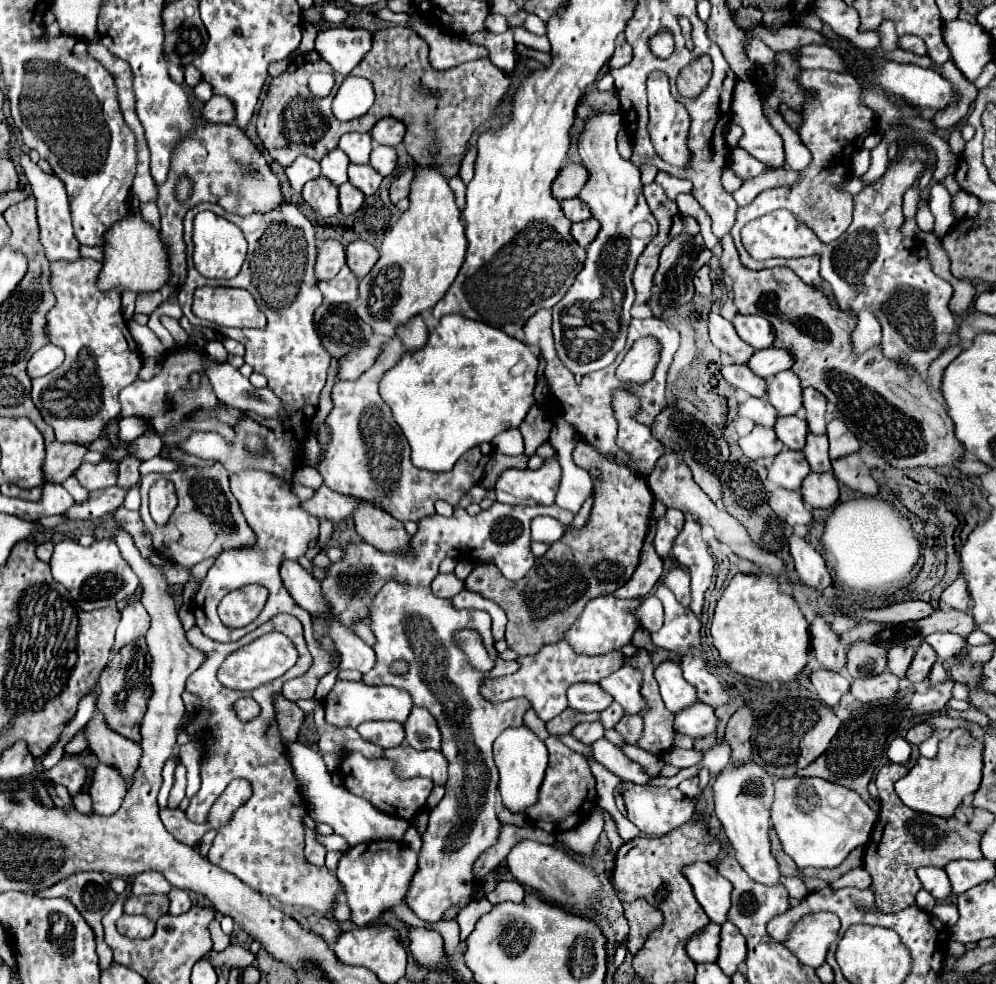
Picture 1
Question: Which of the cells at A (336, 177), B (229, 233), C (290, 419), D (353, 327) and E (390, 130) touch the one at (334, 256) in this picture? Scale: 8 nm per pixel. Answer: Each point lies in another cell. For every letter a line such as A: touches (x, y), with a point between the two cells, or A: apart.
A: apart
B: apart
C: touches (315, 263)
D: apart
E: apart

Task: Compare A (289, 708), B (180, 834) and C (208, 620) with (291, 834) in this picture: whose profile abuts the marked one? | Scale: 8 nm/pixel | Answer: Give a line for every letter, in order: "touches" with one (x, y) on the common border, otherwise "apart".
A: touches (275, 718)
B: touches (194, 821)
C: touches (259, 626)

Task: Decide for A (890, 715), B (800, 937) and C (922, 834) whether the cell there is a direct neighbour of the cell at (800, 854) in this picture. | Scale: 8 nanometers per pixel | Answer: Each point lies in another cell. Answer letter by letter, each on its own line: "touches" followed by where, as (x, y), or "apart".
A: touches (838, 784)
B: apart
C: touches (873, 827)

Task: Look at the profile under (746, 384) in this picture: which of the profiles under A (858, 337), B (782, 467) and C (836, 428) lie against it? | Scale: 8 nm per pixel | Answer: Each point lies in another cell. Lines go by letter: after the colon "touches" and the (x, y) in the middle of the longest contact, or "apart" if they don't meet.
A: apart
B: apart
C: apart

